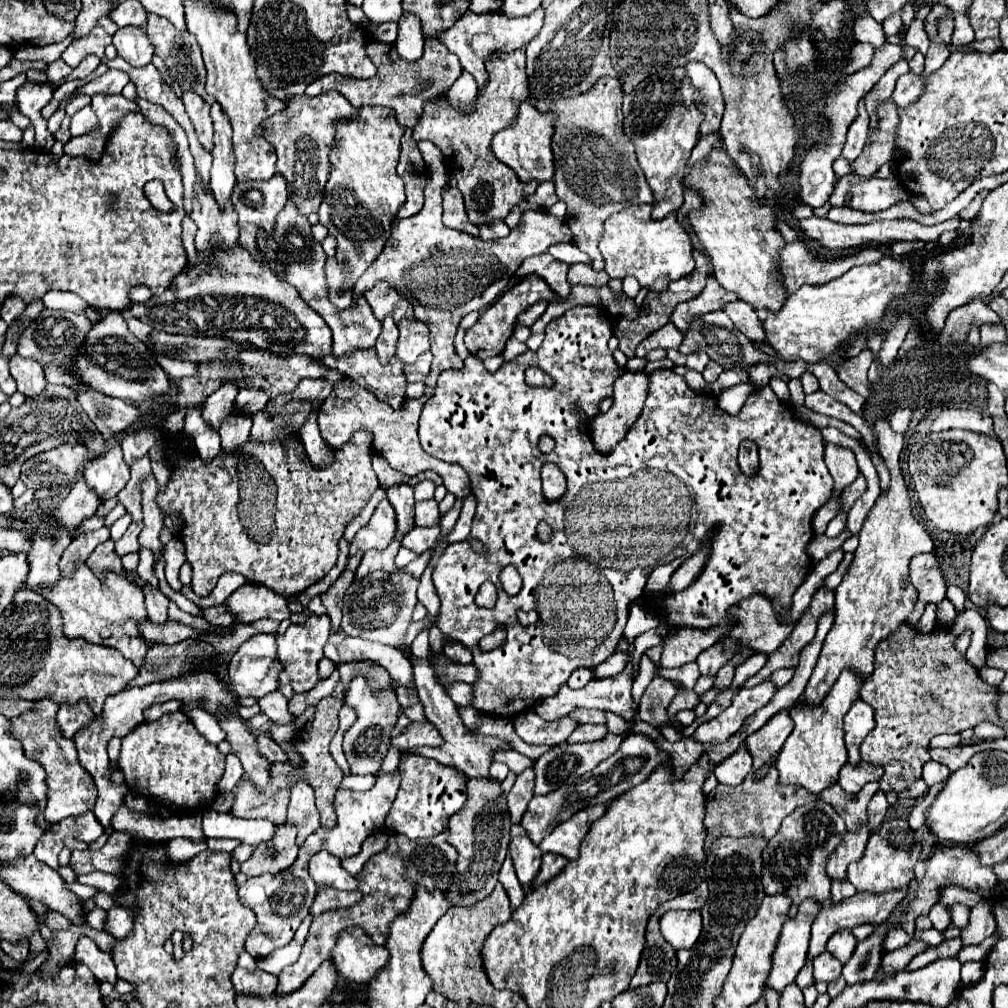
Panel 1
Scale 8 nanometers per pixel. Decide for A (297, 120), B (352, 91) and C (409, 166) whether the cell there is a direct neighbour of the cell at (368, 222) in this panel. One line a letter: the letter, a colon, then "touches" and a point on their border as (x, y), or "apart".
A: touches (330, 153)
B: touches (388, 108)
C: touches (400, 176)

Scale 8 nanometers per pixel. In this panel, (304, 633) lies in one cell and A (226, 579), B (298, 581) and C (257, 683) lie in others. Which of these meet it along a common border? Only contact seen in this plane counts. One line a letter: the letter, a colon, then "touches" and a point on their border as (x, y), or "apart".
A: apart
B: apart
C: touches (278, 660)

